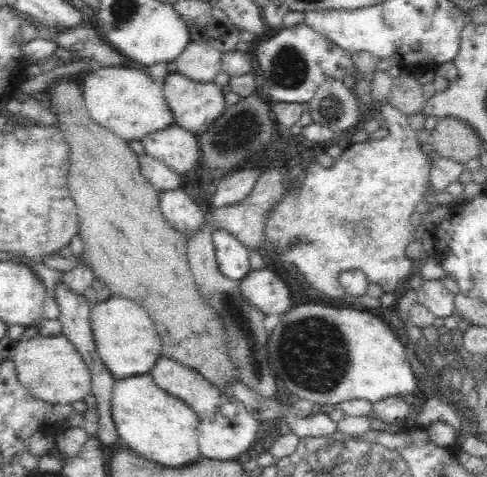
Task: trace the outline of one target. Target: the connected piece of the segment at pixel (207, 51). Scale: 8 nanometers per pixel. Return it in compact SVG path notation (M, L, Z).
M191 41L175 60L177 72L195 82L211 82L221 71L221 56L209 44Z

